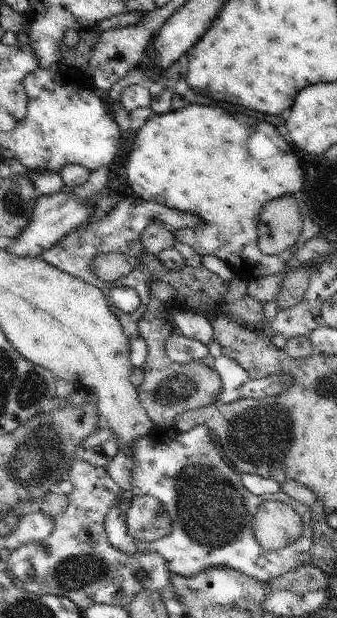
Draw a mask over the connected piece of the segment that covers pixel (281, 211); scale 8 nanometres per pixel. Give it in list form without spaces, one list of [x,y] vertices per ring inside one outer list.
[[[281,197],[263,207],[258,222],[258,247],[265,255],[284,253],[297,242],[303,219],[295,198]]]

